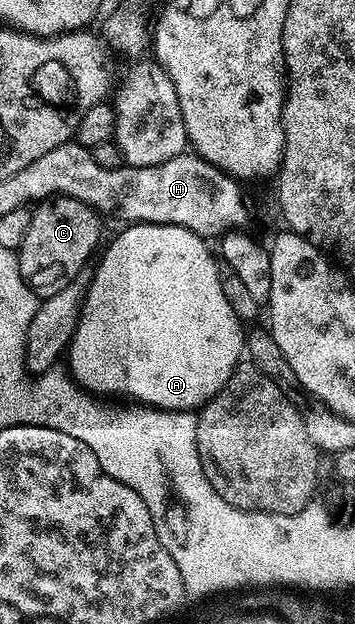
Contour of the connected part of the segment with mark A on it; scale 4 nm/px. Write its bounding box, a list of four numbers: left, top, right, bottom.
[68,223,244,411]

